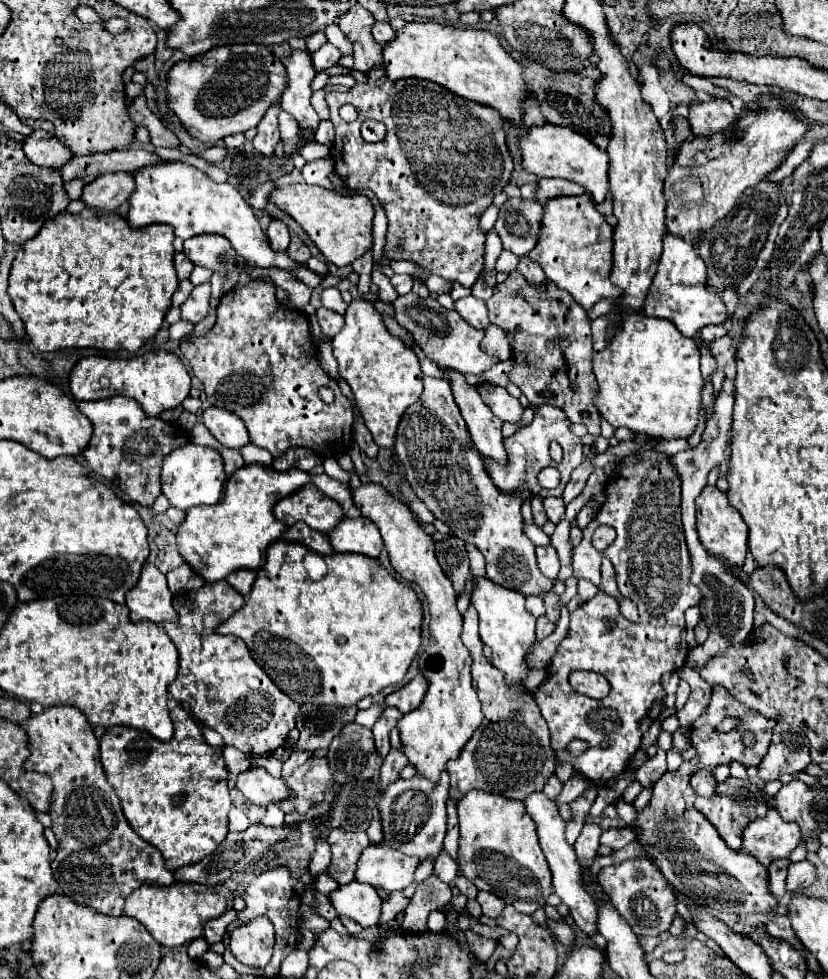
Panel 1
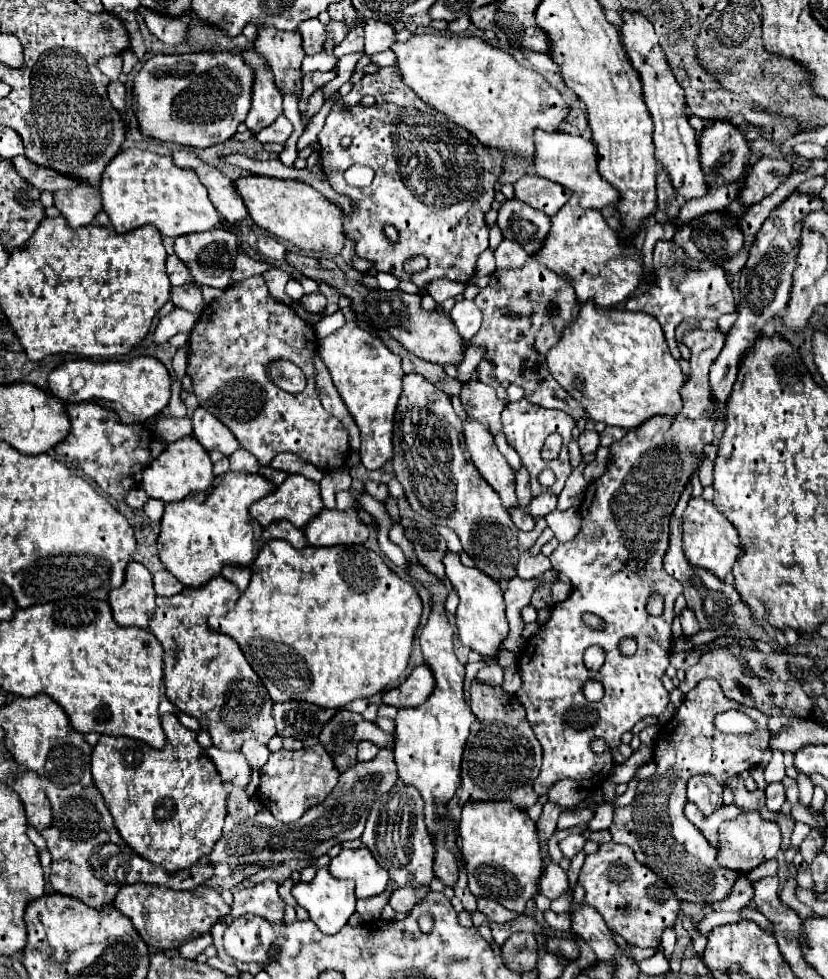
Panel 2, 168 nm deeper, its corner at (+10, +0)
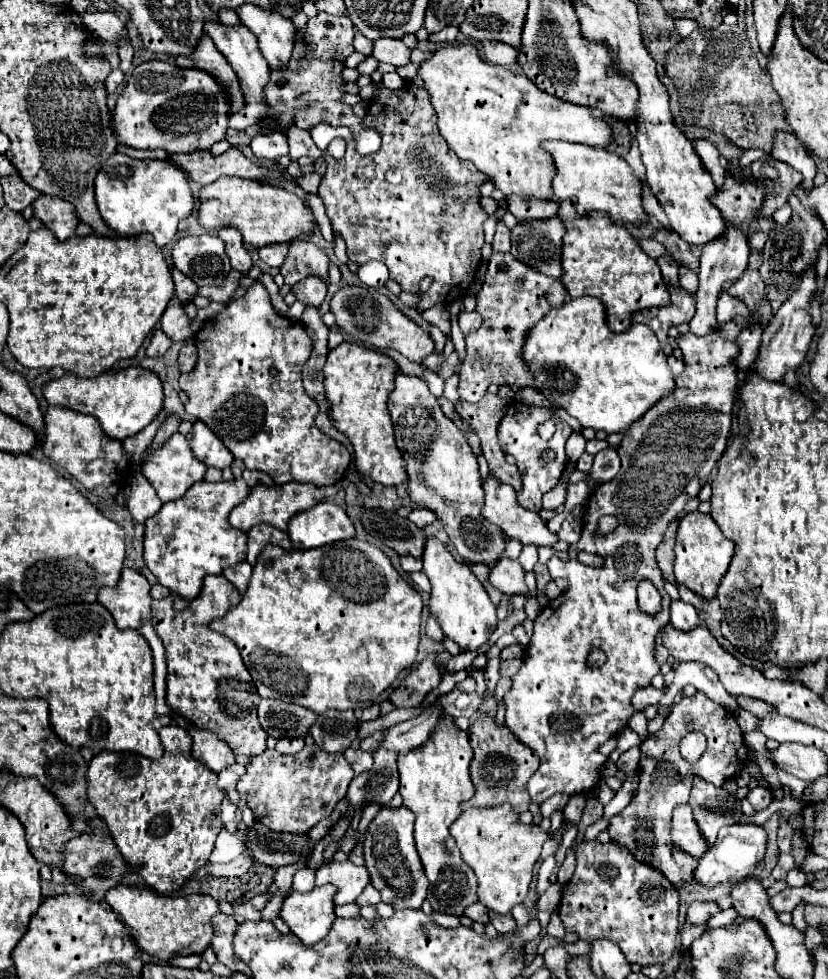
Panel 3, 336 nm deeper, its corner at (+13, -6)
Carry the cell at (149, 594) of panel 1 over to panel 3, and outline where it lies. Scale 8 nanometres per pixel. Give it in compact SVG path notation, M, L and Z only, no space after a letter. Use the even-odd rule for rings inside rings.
M124 568L118 586L114 588L102 588L102 592L98 594L98 602L114 616L114 622L120 630L124 628L132 628L138 630L150 644L152 652L154 652L154 684L156 684L156 714L170 714L174 716L174 720L180 720L180 716L172 714L172 710L166 704L166 662L164 662L164 646L160 642L160 638L156 636L154 628L152 628L152 614L150 614L150 606L152 606L152 596L150 596L150 584L148 580L132 570L132 568Z

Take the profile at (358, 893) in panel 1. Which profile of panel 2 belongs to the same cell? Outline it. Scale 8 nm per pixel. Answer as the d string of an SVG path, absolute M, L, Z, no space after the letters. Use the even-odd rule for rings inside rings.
M321 856L317 858L317 876L311 880L311 882L297 882L293 886L293 898L297 900L297 904L301 908L305 908L309 912L309 918L311 922L315 922L315 926L323 932L323 934L335 934L339 932L349 916L355 912L355 894L353 894L353 882L347 882L347 880L337 880L329 874L327 870L327 864L329 864L329 856Z

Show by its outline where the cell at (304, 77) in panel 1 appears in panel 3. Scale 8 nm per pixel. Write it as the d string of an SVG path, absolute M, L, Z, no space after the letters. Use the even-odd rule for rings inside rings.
M244 4L236 10L242 24L254 32L260 50L270 68L286 68L294 48L294 24L276 12L262 10L254 4Z

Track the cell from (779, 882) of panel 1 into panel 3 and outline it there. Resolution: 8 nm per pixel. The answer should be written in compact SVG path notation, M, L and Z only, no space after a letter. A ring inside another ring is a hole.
M692 902L690 908L688 908L686 922L690 922L690 924L706 924L718 912L720 912L720 906L716 902Z

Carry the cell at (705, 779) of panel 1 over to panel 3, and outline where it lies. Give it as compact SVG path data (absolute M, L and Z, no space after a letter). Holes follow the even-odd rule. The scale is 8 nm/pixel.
M694 776L694 788L690 794L690 806L694 818L704 834L706 842L712 846L718 830L728 824L736 824L736 798L726 788L716 788L700 776Z

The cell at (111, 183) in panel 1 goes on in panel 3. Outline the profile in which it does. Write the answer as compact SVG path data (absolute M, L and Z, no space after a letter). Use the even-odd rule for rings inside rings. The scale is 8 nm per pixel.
M38 196L34 206L36 218L44 222L46 228L50 228L58 240L68 240L76 234L78 216L74 216L74 208L66 204L66 200L58 200L56 196Z

